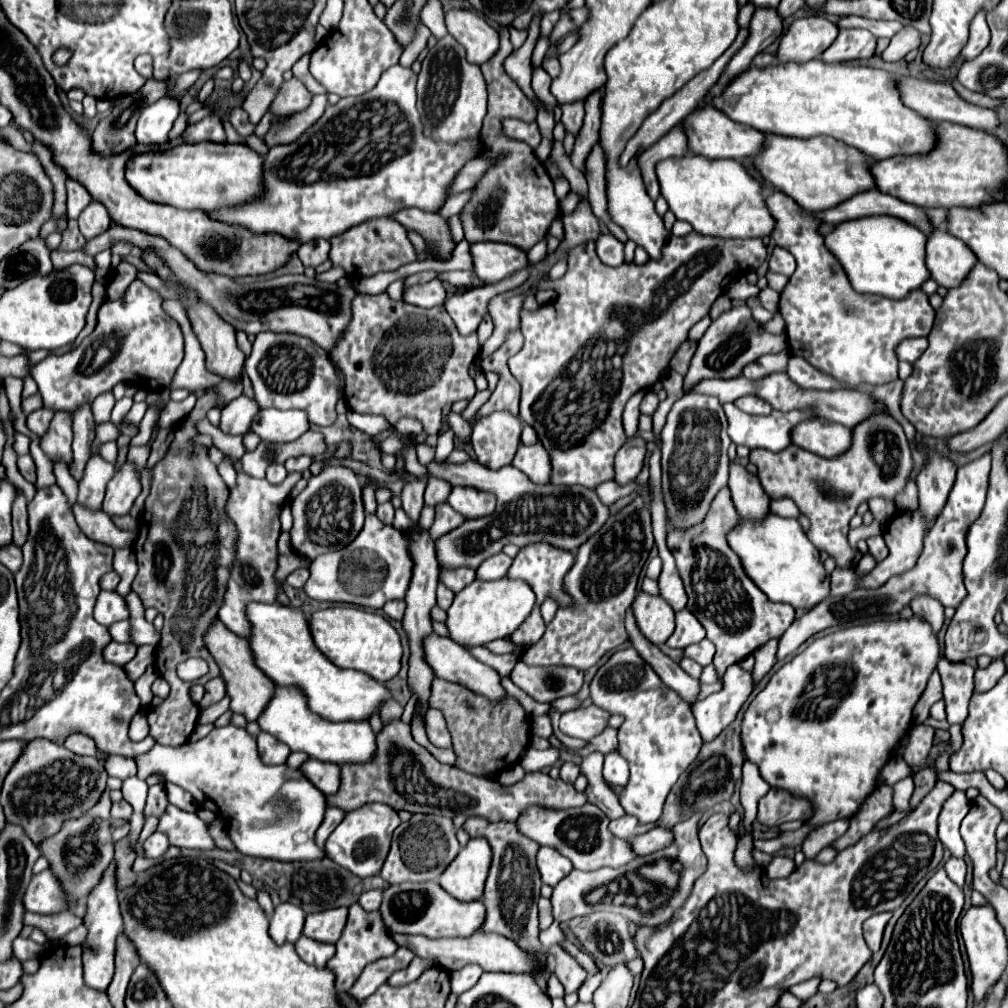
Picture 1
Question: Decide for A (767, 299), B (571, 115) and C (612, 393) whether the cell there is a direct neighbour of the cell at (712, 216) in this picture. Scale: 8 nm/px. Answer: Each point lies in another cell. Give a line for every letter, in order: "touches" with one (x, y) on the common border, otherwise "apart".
A: apart
B: apart
C: touches (726, 236)

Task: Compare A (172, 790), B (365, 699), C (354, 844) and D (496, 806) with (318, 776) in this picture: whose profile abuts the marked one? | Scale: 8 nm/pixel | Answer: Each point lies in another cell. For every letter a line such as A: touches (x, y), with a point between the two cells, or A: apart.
A: apart
B: apart
C: apart
D: touches (339, 786)

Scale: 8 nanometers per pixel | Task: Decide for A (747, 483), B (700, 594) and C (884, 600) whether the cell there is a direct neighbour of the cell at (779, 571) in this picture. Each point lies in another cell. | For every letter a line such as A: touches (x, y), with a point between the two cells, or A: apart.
A: touches (755, 518)
B: touches (747, 575)
C: touches (820, 601)

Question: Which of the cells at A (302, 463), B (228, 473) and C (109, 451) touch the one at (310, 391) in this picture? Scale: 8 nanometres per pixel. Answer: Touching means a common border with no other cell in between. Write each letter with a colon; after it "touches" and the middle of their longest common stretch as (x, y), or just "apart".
A: apart
B: apart
C: apart

